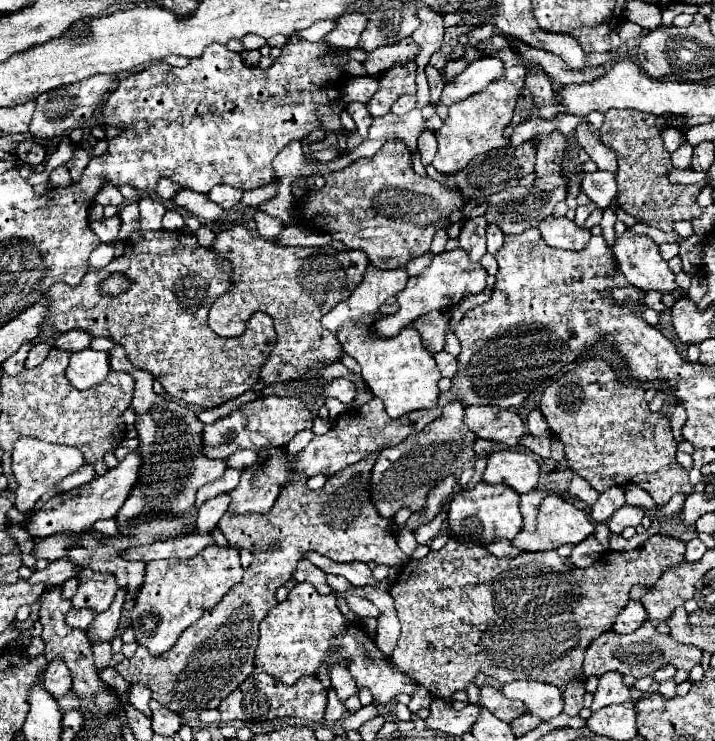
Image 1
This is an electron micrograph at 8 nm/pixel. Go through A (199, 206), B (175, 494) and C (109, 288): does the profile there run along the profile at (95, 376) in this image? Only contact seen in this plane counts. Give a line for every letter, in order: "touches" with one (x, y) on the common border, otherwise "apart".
A: apart
B: touches (109, 361)
C: apart

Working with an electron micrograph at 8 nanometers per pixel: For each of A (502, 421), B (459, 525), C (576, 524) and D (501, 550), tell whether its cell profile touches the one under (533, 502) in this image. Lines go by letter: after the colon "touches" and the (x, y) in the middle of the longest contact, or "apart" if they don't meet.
A: apart
B: touches (520, 512)
C: touches (536, 517)
D: apart

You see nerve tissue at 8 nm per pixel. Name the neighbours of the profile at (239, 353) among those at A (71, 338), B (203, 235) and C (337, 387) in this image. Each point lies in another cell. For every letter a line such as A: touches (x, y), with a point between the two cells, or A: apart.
A: touches (79, 328)
B: touches (200, 244)
C: apart

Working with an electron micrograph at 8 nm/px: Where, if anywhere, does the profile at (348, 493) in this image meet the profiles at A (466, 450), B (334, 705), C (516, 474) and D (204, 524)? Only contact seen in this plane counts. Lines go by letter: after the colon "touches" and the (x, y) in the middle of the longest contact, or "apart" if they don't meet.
A: touches (371, 494)
B: apart
C: apart
D: touches (220, 519)

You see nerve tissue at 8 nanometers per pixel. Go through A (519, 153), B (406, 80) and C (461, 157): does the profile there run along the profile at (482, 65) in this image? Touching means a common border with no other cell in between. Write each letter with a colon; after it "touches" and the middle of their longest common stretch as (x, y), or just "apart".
A: apart
B: apart
C: touches (489, 84)

